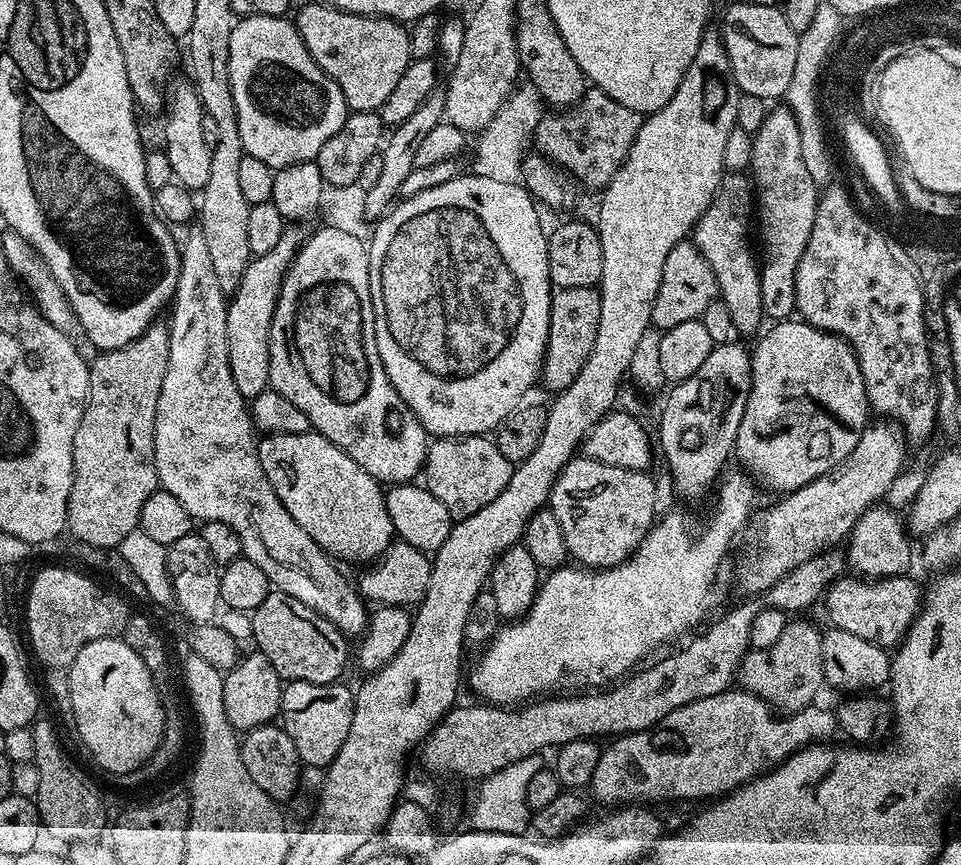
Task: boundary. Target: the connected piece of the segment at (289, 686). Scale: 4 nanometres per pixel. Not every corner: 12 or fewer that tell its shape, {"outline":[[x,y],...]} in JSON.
{"outline":[[344,682],[284,684],[279,719],[327,769],[355,713]]}

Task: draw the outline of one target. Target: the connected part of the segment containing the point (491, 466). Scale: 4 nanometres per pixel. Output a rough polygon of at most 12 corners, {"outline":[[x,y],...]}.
{"outline":[[487,435],[429,443],[422,483],[453,521],[494,502],[514,465]]}

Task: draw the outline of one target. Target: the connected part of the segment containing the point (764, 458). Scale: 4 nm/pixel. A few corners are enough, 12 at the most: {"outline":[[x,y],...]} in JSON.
{"outline":[[799,318],[751,349],[739,467],[776,494],[869,423],[841,336]]}

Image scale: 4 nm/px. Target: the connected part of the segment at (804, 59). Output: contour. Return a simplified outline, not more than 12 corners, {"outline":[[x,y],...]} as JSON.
{"outline":[[821,2],[798,36],[786,107],[798,122],[802,159],[817,186],[832,156],[812,108],[824,48],[837,46],[842,17]]}

